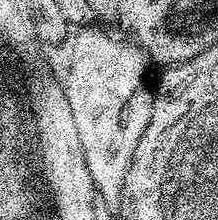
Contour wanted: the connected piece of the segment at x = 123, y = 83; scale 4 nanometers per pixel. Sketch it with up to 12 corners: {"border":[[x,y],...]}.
{"border":[[69,36],[64,90],[92,180],[118,197],[148,129],[145,51]]}

